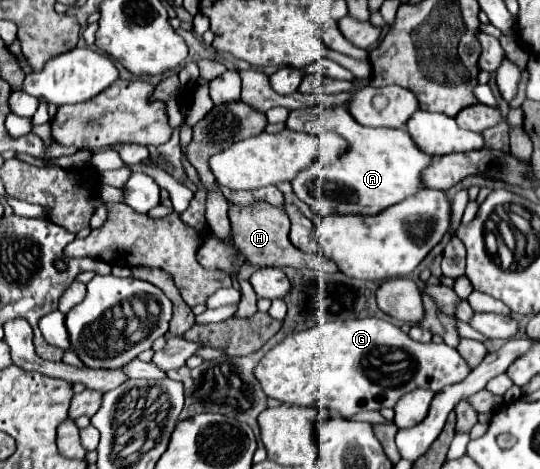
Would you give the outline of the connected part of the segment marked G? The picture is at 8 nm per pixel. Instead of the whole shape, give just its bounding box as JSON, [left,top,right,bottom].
[253,319,471,417]

